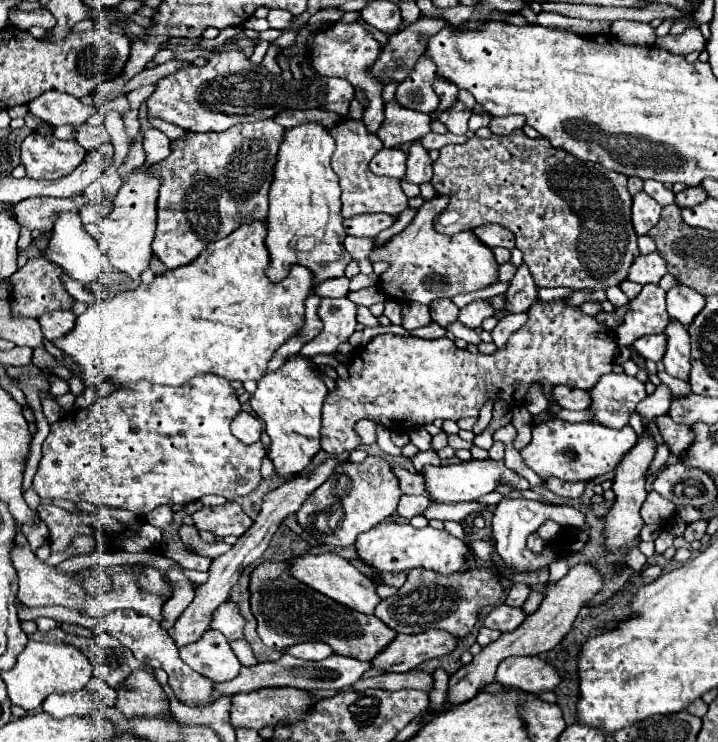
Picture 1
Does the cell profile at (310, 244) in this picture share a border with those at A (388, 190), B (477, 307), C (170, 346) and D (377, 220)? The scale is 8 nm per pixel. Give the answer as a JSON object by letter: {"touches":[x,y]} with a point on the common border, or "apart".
{"A":{"touches":[336,174]},"B":"apart","C":{"touches":[289,267]},"D":{"touches":[343,228]}}

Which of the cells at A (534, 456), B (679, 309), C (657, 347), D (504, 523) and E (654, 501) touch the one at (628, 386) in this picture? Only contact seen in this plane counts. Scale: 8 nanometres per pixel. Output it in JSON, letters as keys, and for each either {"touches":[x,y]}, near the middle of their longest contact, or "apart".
{"A":{"touches":[607,426]},"B":"apart","C":"apart","D":"apart","E":"apart"}

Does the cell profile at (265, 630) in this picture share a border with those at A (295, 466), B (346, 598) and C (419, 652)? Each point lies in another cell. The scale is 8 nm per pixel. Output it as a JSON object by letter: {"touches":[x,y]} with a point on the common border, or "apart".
{"A":"apart","B":{"touches":[325,594]},"C":{"touches":[383,647]}}

